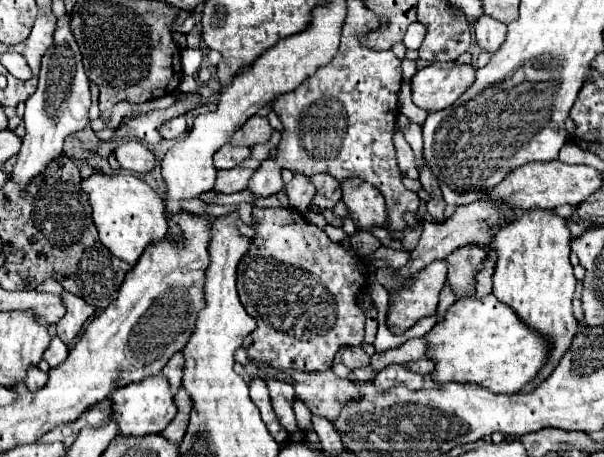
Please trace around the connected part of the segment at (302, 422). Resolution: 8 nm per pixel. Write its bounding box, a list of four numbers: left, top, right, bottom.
[294,403,312,435]

